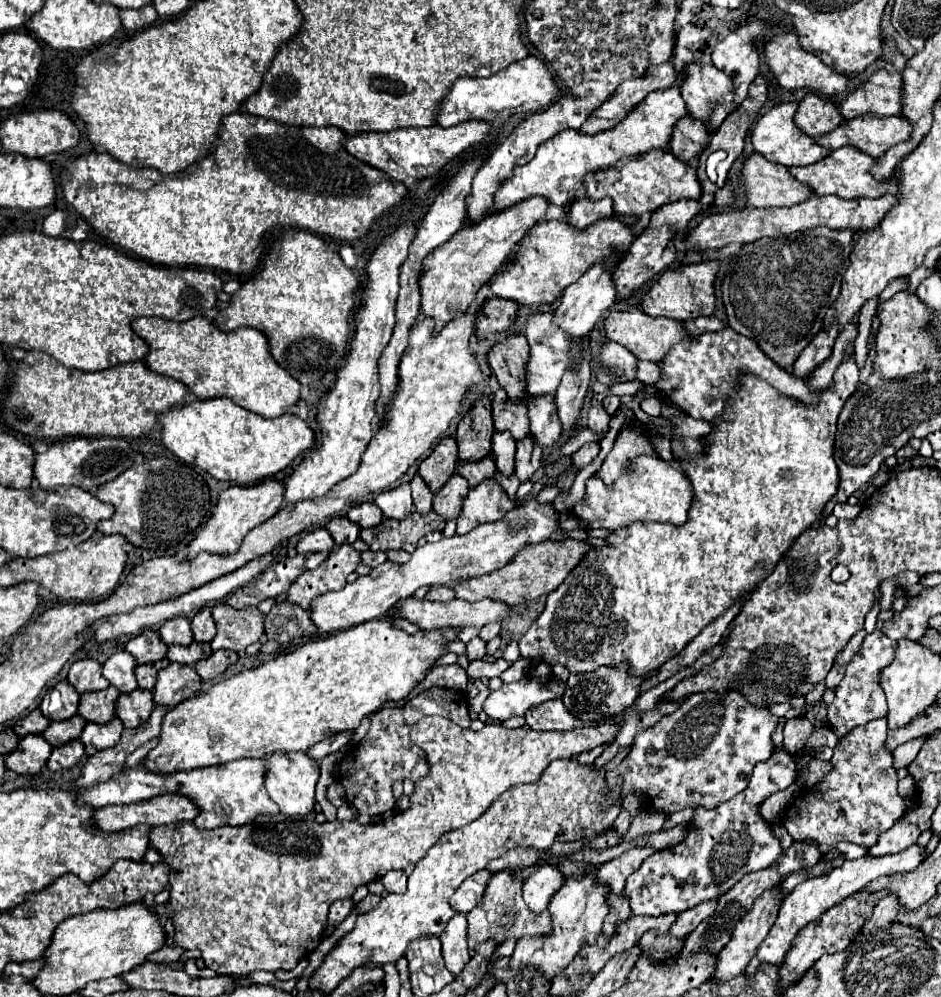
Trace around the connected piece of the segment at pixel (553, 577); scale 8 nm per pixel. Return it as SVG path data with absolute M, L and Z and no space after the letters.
M577 539L549 541L549 543L525 547L525 551L521 551L521 555L517 555L517 559L513 559L513 563L509 563L509 567L503 567L501 571L489 573L485 577L465 579L465 581L453 585L453 589L457 591L459 599L467 599L467 601L493 599L493 601L505 601L509 605L533 601L533 599L539 599L541 595L549 595L551 591L555 591L567 579L567 575L573 571L573 567L577 567L577 563L585 557L585 553L591 549L593 547L589 543L577 541Z

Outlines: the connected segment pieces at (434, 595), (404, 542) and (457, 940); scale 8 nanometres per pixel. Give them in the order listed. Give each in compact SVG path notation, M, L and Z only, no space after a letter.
M441 585L441 587L431 587L431 589L427 591L425 599L427 599L427 601L451 601L451 599L455 599L455 591L453 591L451 587L445 587L445 585Z
M413 511L407 519L395 521L385 519L381 525L371 529L361 529L361 539L373 549L373 551L389 551L389 549L403 549L413 553L417 547L417 541L425 537L431 531L443 531L445 521L431 511L429 515L421 515Z
M457 913L441 933L441 945L443 945L443 959L445 967L453 973L459 975L469 961L469 949L467 949L467 919L463 913Z

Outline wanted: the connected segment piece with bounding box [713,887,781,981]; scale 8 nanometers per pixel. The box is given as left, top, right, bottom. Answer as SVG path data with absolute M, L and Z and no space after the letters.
M775 887L773 891L769 891L769 895L761 895L761 899L757 899L757 903L753 905L753 911L749 911L749 915L745 915L741 919L741 923L737 923L737 927L733 929L731 941L717 955L715 969L713 969L713 981L729 981L729 979L733 979L733 977L737 977L737 975L741 975L745 971L745 967L753 959L755 951L759 949L761 941L767 937L771 925L775 923L777 913L779 913L779 907L781 907L779 887Z

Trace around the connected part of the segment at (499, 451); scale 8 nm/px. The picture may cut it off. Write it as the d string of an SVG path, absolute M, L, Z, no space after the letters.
M507 431L493 435L493 457L497 471L505 477L511 477L515 461L515 439Z

